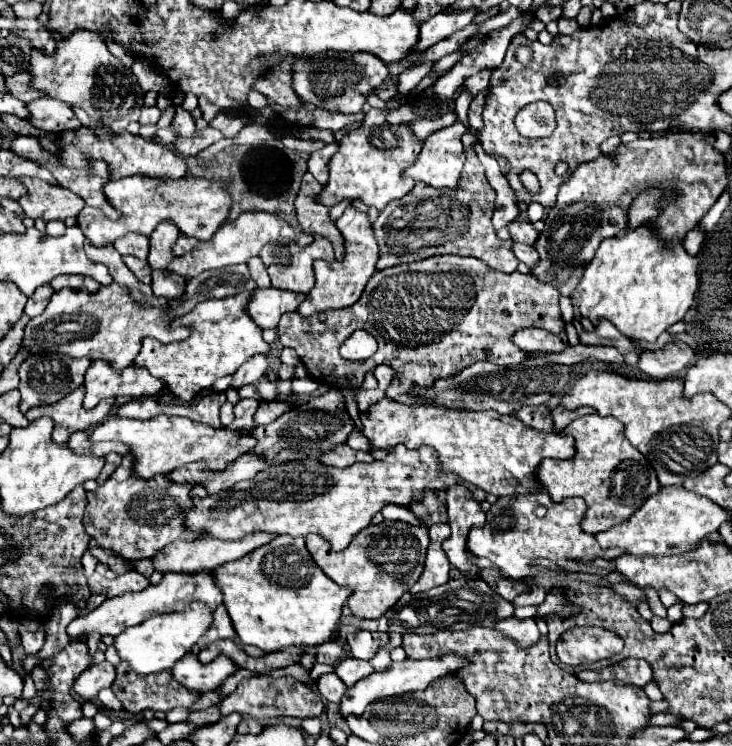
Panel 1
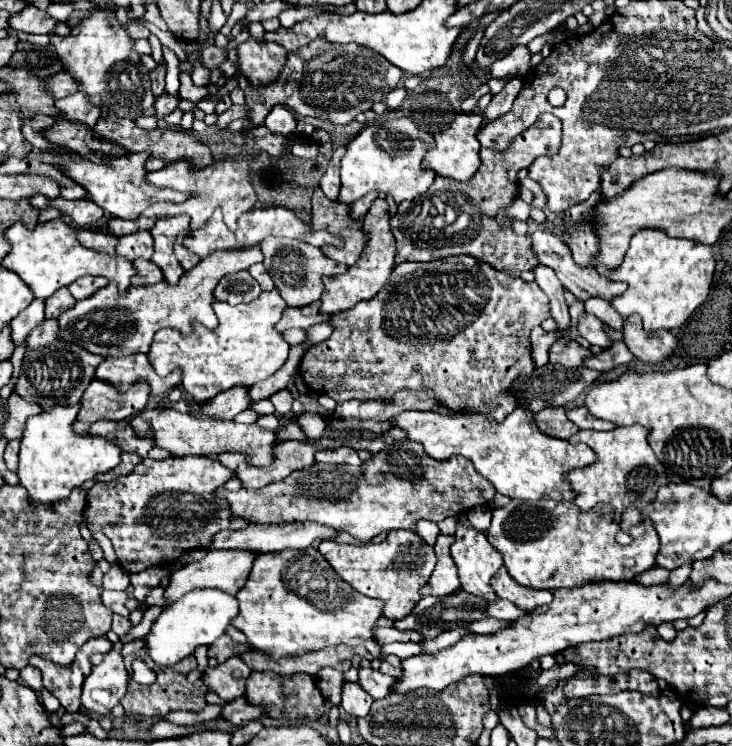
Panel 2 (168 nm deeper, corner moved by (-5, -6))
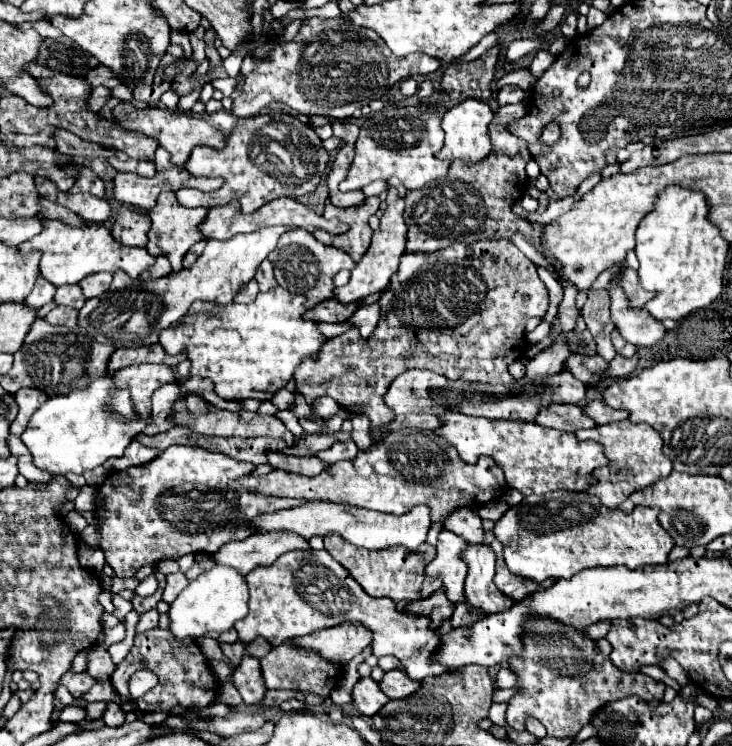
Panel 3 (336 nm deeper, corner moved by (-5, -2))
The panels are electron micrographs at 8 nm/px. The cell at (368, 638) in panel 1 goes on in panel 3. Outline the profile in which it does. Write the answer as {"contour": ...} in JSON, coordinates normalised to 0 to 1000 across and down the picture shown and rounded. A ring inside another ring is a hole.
{"contour":[[[608,790],[594,792],[589,800],[575,803],[575,806],[564,806],[559,808],[553,816],[559,816],[559,822],[575,822],[581,827],[586,827],[594,838],[594,843],[600,843],[605,838],[605,832],[611,832],[622,816],[622,811],[611,803]]]}

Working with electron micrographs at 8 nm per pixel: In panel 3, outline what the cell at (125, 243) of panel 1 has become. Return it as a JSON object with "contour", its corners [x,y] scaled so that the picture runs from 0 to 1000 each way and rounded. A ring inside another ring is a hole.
{"contour":[[[168,277],[160,288],[157,288],[157,299],[154,299],[154,318],[176,331],[198,331],[201,328],[201,310],[204,310],[206,294],[201,286],[195,283],[176,283],[173,277]]]}

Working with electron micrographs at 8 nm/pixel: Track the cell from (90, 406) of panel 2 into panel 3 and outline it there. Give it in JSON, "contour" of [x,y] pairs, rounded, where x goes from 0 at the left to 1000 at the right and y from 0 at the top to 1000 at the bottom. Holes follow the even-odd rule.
{"contour":[[[182,489],[160,497],[154,511],[163,519],[173,519],[179,524],[187,556],[198,564],[204,562],[209,524],[225,513],[242,513],[242,503],[231,489]]]}

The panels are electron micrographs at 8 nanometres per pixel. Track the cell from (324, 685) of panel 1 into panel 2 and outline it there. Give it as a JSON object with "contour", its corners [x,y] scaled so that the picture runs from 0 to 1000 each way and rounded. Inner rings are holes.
{"contour":[[[469,916],[466,926],[466,948],[485,961],[499,961],[504,956],[504,948],[512,937],[504,934],[496,924],[490,924],[488,916]]]}

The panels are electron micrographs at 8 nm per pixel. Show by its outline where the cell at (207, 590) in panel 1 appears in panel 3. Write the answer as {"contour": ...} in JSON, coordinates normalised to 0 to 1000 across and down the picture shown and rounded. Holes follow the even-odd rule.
{"contour":[[[362,712],[348,714],[332,725],[307,728],[294,749],[302,757],[318,757],[327,768],[337,771],[351,760],[370,757],[381,744],[395,739],[422,739],[425,731],[417,720],[400,712]]]}

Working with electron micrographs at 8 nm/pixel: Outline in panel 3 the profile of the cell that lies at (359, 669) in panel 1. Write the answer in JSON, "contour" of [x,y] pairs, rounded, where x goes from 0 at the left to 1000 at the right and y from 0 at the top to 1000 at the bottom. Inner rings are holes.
{"contour":[[[545,897],[529,899],[518,918],[520,918],[520,924],[526,924],[526,929],[534,937],[553,937],[575,924],[575,913],[559,910],[559,905],[553,899],[545,899]]]}

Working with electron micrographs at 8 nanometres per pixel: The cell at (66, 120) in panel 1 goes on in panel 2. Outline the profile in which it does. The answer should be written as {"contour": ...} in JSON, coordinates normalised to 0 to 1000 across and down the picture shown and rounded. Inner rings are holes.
{"contour":[[[102,125],[102,127],[94,127],[94,130],[78,133],[75,143],[83,151],[78,160],[102,162],[102,165],[111,165],[116,170],[127,170],[130,162],[135,160],[135,146],[122,141],[122,135],[113,125]]]}

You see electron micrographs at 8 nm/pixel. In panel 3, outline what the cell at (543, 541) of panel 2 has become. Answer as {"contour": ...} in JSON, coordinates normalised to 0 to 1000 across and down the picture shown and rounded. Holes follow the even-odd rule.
{"contour":[[[780,658],[717,666],[706,680],[698,680],[679,698],[673,717],[687,728],[687,749],[693,760],[701,768],[723,773],[734,782],[742,782],[745,776],[766,776],[766,773],[775,776],[805,760],[854,757],[859,763],[873,763],[881,757],[906,757],[911,755],[917,736],[922,733],[922,725],[903,706],[898,696],[898,682],[867,680],[862,690],[854,690],[846,682],[832,682],[818,672],[810,672],[802,661],[780,661]]]}

